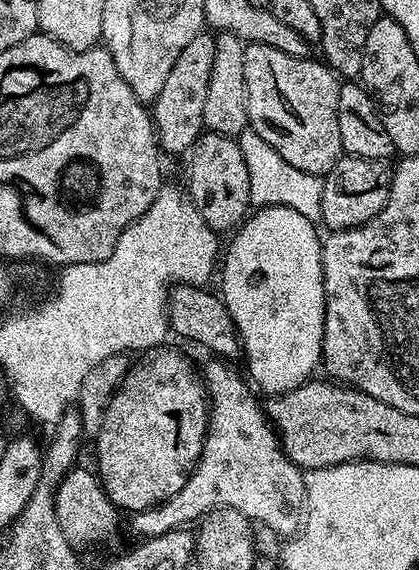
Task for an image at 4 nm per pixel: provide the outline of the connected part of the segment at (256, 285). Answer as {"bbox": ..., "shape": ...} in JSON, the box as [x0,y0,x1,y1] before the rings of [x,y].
{"bbox":[220,206,326,397],"shape":[[[262,206],[251,211],[233,233],[230,249],[225,249],[226,265],[221,265],[222,289],[220,295],[226,303],[240,341],[240,352],[246,355],[246,368],[253,387],[267,397],[282,396],[288,390],[305,384],[323,363],[324,318],[326,317],[326,291],[322,269],[322,241],[315,221],[304,218],[288,206]]]}

